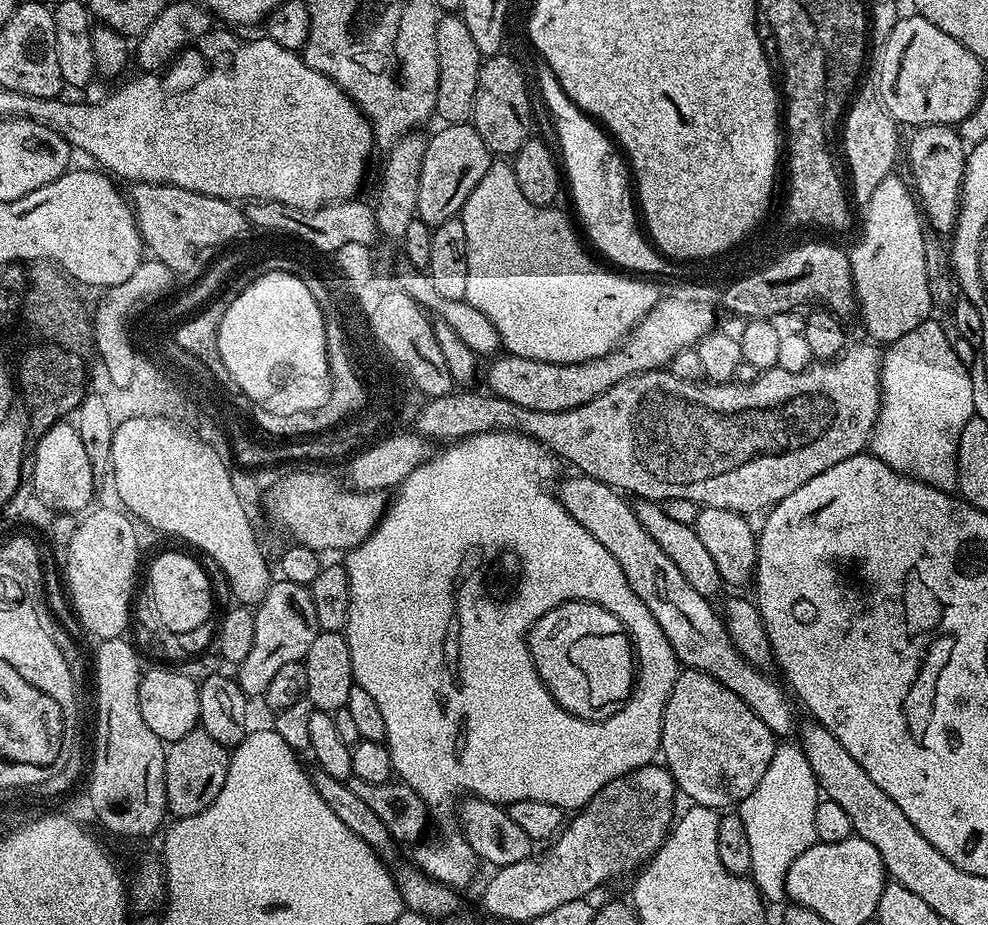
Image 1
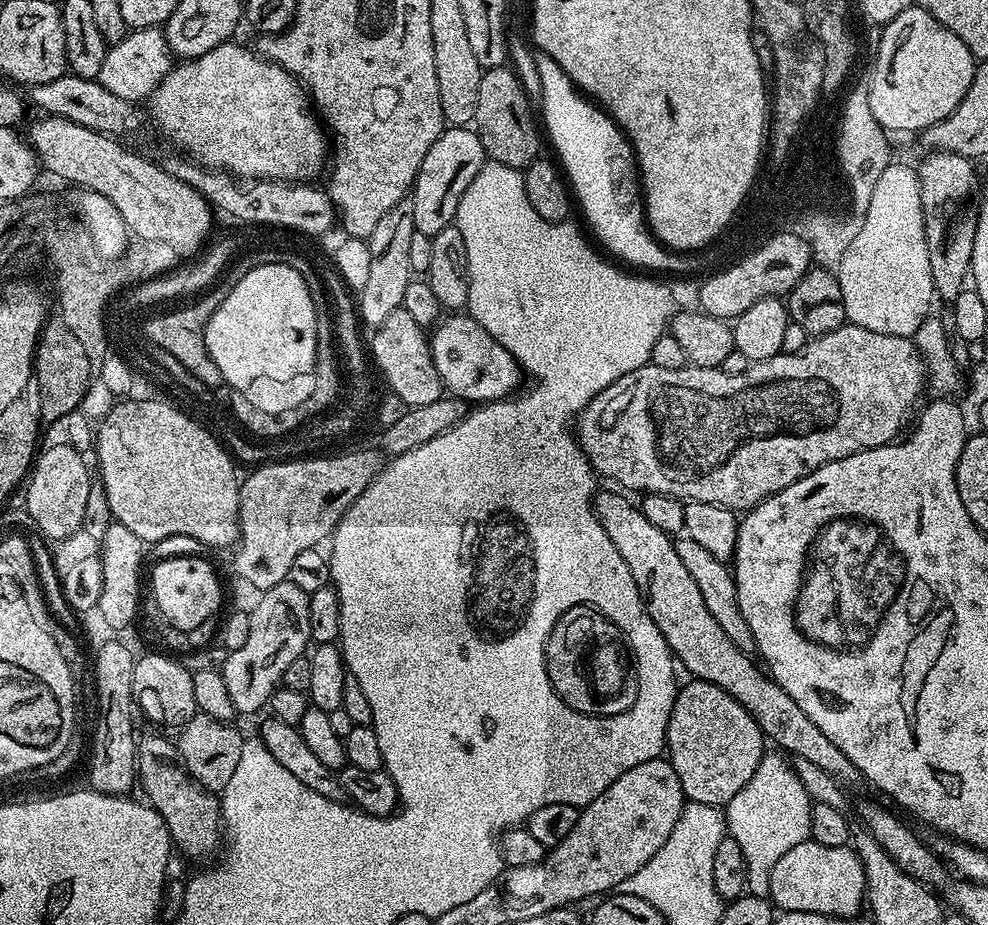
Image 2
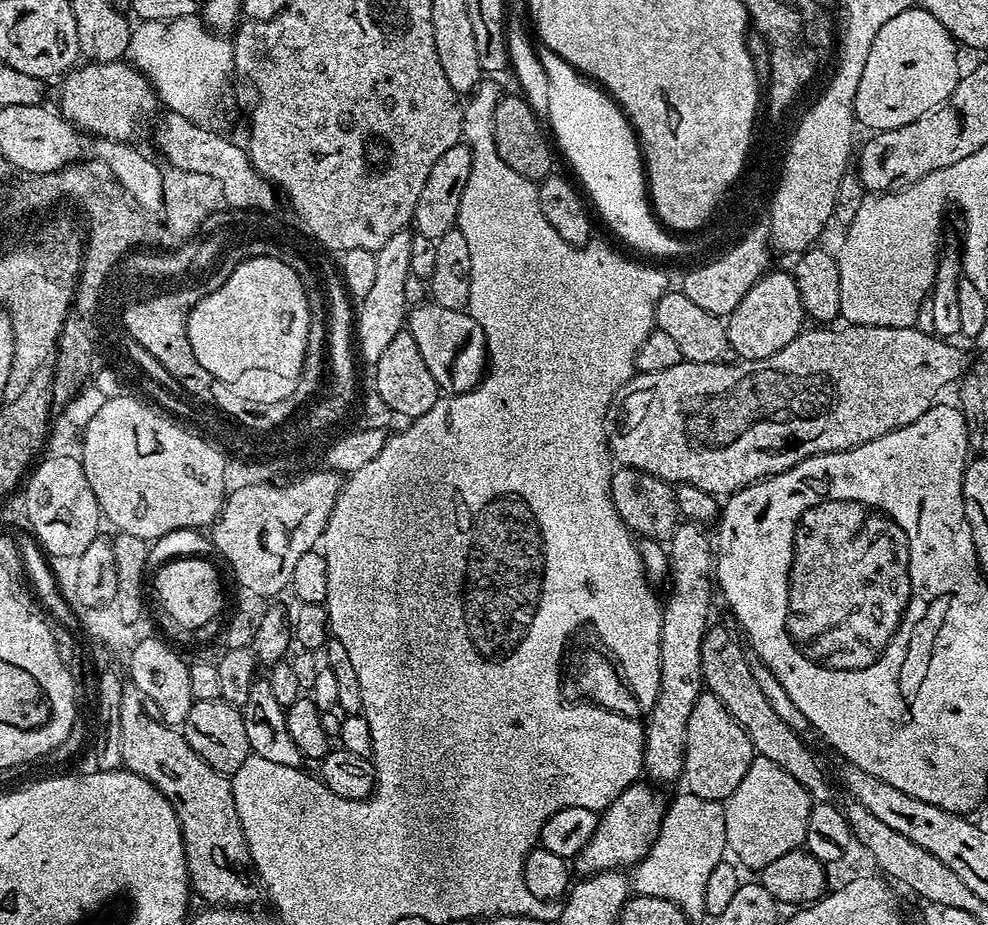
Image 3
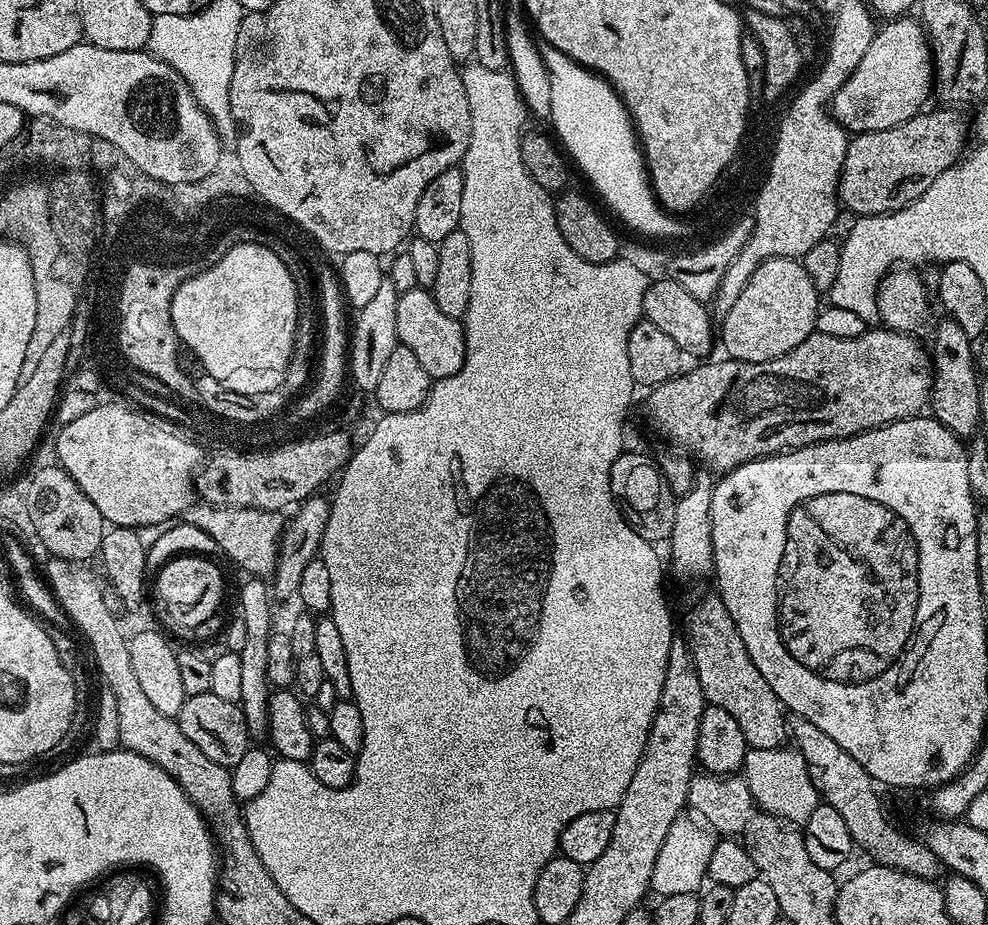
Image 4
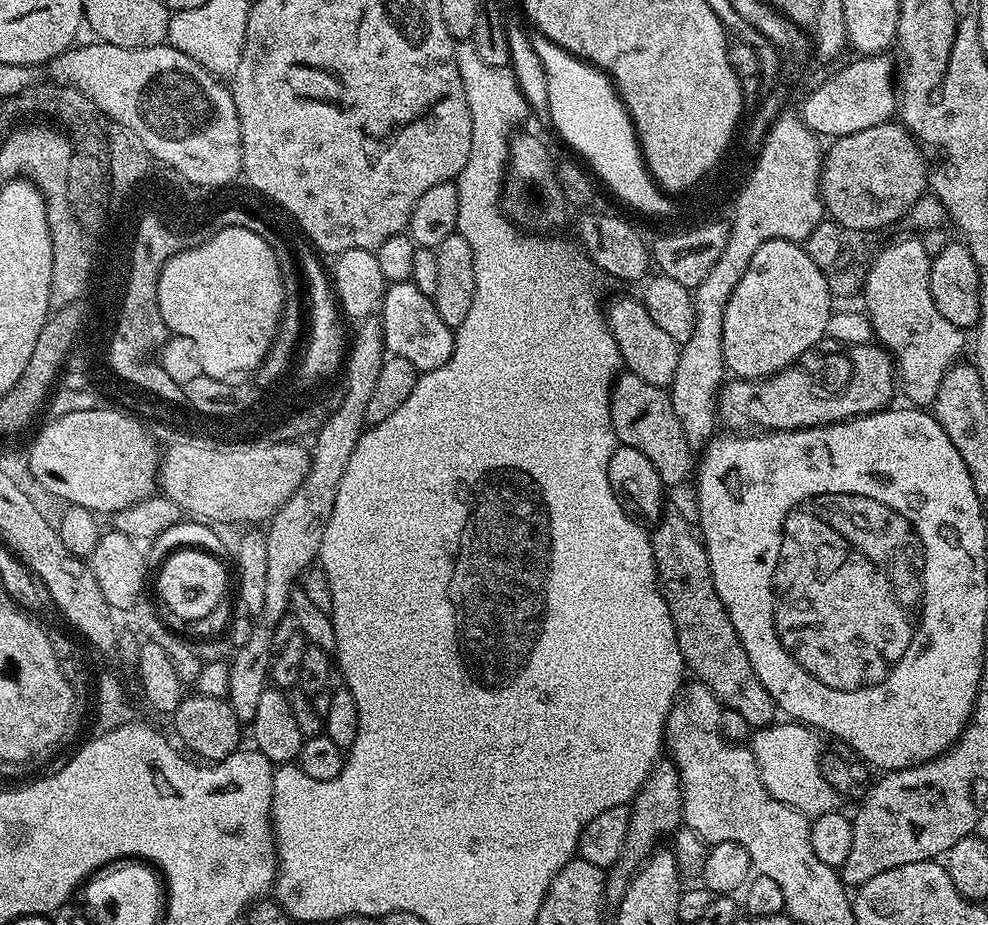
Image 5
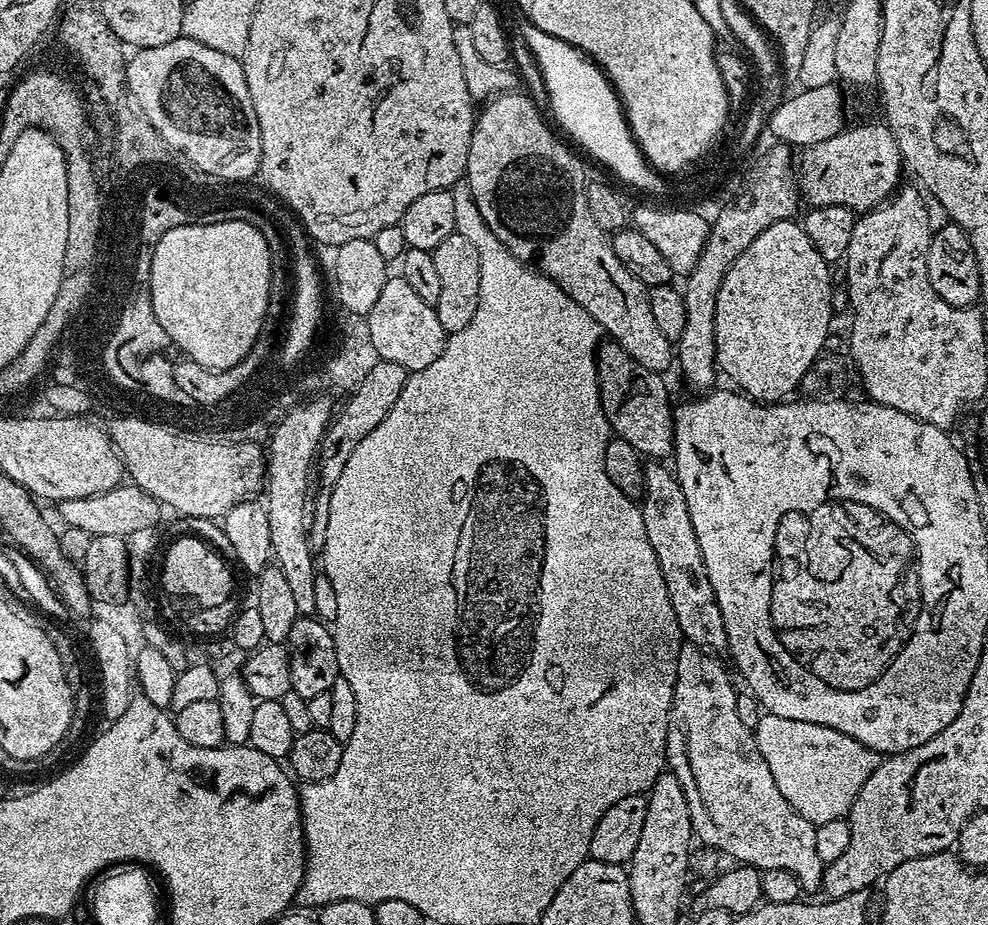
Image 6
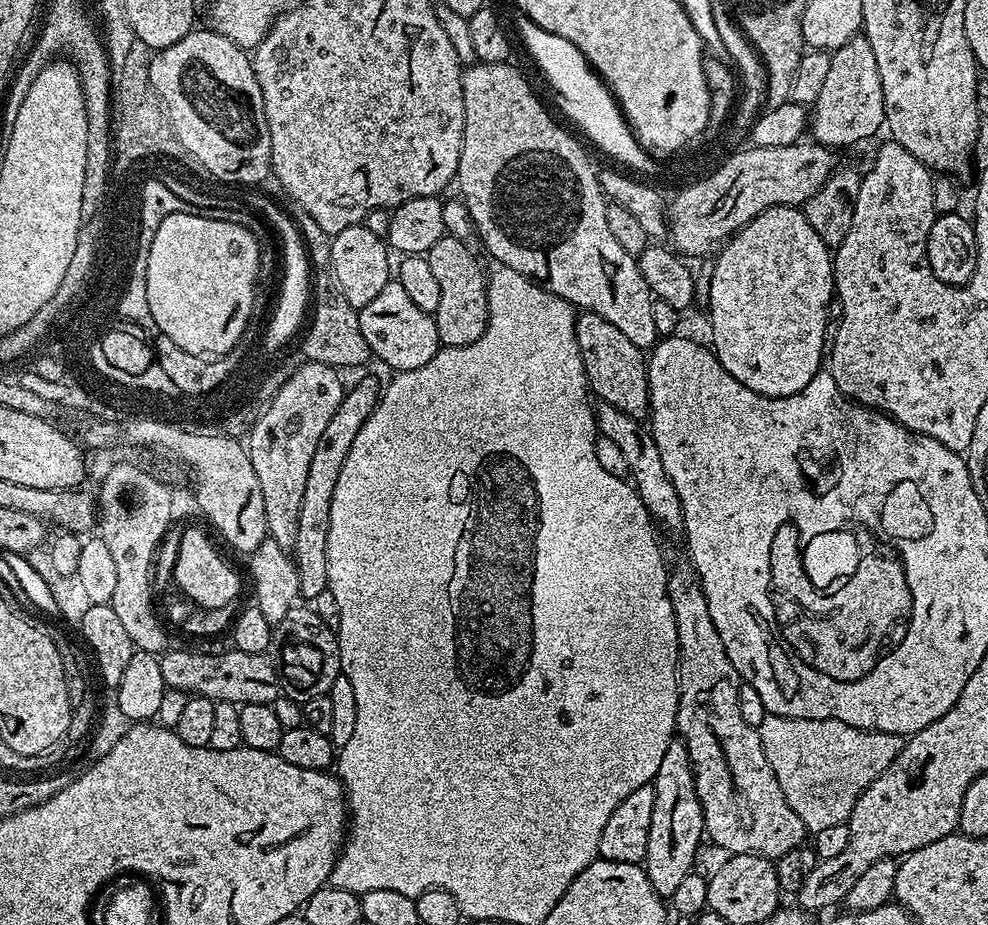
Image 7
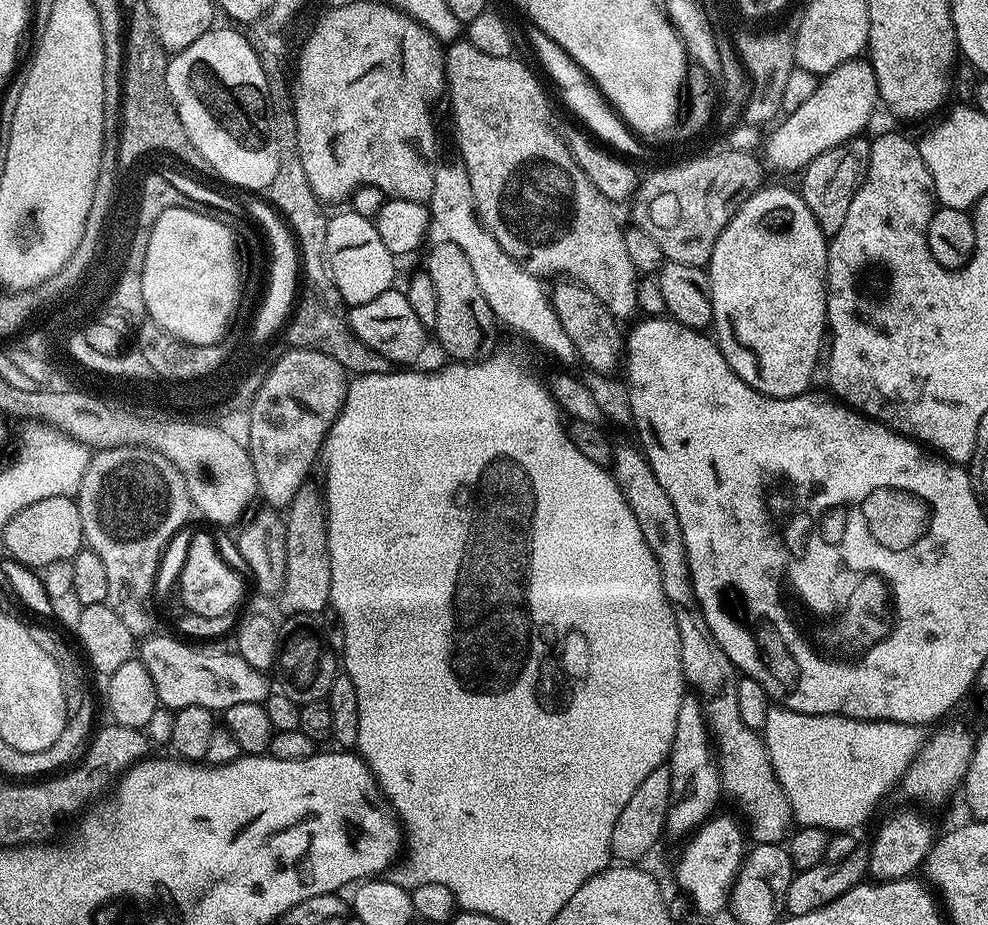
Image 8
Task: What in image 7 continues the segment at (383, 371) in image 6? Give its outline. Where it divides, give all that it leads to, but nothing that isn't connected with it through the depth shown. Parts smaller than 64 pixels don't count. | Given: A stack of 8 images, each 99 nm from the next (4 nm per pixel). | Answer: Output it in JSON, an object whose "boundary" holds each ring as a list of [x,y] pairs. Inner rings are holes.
{"boundary":[[[360,380],[353,388],[351,385],[345,391],[338,410],[334,410],[334,418],[330,418],[318,447],[314,449],[314,459],[310,462],[306,487],[302,493],[302,511],[298,514],[298,538],[291,549],[298,570],[300,594],[305,601],[315,601],[318,594],[328,591],[326,546],[330,534],[330,502],[334,502],[334,486],[338,486],[338,474],[342,474],[342,466],[350,454],[350,446],[354,446],[354,438],[358,438],[358,430],[362,430],[366,418],[370,418],[380,402],[381,391],[381,381]]]}

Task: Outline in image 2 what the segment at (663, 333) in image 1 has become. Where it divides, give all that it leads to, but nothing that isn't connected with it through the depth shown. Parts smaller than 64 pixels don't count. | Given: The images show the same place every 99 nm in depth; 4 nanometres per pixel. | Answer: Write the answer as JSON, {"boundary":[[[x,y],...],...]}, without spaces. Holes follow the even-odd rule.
{"boundary":[[[445,315],[431,329],[428,346],[430,354],[434,358],[434,370],[438,370],[438,378],[444,383],[445,389],[457,400],[465,402],[471,402],[471,400],[476,400],[472,402],[506,400],[521,387],[522,369],[520,364],[510,354],[510,350],[506,350],[506,346],[502,346],[489,332],[482,330],[479,322],[470,315]]]}

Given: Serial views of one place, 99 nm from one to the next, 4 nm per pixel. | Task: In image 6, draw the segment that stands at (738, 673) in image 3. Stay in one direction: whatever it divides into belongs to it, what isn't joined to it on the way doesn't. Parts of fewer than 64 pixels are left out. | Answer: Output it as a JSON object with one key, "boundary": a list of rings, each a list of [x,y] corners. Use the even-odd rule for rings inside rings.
{"boundary":[[[667,463],[644,464],[644,495],[638,514],[646,526],[650,550],[654,550],[654,558],[658,558],[658,566],[666,582],[666,594],[670,594],[670,606],[674,610],[681,637],[700,648],[727,649],[722,610],[718,610],[714,586],[710,586],[710,574],[706,574],[706,562],[702,558],[702,546],[698,546],[698,534],[694,534],[694,522],[690,522],[686,494],[682,494],[676,473]]]}

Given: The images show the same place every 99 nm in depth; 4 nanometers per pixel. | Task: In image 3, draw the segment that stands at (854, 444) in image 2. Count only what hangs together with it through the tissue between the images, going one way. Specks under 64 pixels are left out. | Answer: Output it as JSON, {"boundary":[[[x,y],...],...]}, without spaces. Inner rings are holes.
{"boundary":[[[848,324],[844,328],[837,326],[812,326],[801,330],[790,342],[790,346],[782,346],[778,354],[770,354],[770,358],[761,360],[740,360],[736,364],[717,362],[715,364],[699,364],[689,360],[681,360],[678,366],[670,366],[670,370],[658,370],[658,374],[641,372],[633,375],[631,380],[620,387],[620,395],[616,397],[608,410],[608,450],[612,453],[613,461],[625,468],[633,468],[639,472],[650,474],[654,478],[664,480],[673,486],[689,484],[698,486],[698,490],[706,490],[717,498],[727,498],[732,493],[742,490],[759,480],[766,480],[770,476],[777,476],[802,462],[806,458],[814,458],[818,454],[831,452],[845,452],[857,448],[859,444],[874,442],[882,438],[882,434],[890,434],[902,426],[910,426],[926,410],[941,399],[940,391],[948,383],[959,381],[965,371],[964,363],[969,353],[962,349],[948,346],[945,339],[930,333],[923,332],[919,326],[911,328],[891,328],[890,326],[862,326],[861,324]]]}

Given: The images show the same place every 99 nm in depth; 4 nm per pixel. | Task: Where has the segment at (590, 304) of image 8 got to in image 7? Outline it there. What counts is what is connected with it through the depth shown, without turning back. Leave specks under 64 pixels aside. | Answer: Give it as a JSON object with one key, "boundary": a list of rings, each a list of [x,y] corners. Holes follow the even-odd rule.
{"boundary":[[[581,311],[576,317],[576,337],[591,395],[597,401],[616,406],[618,410],[622,410],[622,414],[643,421],[649,415],[648,366],[645,353],[638,346],[634,346],[630,338],[624,337],[618,326],[606,322],[602,314]]]}

